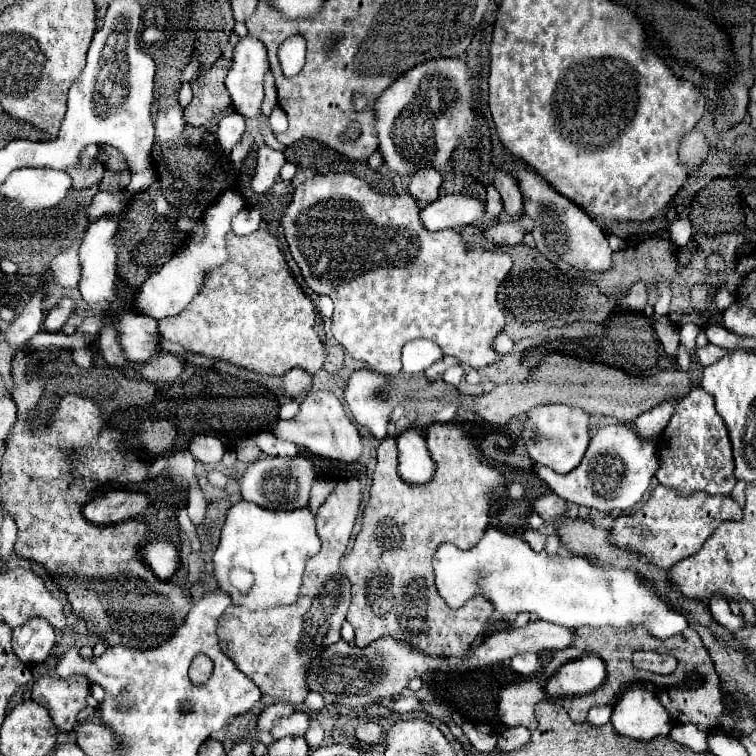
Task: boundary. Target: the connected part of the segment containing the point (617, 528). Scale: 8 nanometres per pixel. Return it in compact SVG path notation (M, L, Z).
M655 486L649 500L633 514L619 516L611 526L609 540L621 550L629 550L639 558L649 560L657 568L671 568L685 556L695 554L703 542L725 520L739 520L743 508L737 506L731 496L693 492L691 496L677 496L669 488Z

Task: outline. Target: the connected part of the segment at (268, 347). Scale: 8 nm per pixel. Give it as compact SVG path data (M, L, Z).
M265 228L249 236L237 236L229 232L227 250L229 250L227 264L223 264L221 268L213 270L207 276L205 286L193 298L193 302L181 314L159 322L163 338L181 344L187 352L199 352L211 358L221 358L259 374L281 376L295 366L303 368L309 374L319 372L325 362L325 348L315 332L317 312L309 296L295 282L289 264L285 262L279 250L277 240Z

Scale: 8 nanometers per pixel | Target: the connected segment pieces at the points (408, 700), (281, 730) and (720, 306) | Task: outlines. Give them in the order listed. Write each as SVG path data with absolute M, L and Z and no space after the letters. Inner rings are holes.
M409 694L409 696L395 698L395 700L391 700L391 702L383 700L381 704L387 706L387 708L393 708L393 712L399 712L399 714L405 714L405 712L419 712L419 710L423 710L423 708L421 708L421 700L415 698L415 696L411 696L411 694Z
M293 712L291 716L285 716L277 720L275 728L271 730L273 738L285 738L285 736L303 736L309 728L309 714L305 712Z
M721 286L721 288L717 288L717 290L715 290L715 298L713 298L713 304L715 304L715 308L717 308L719 312L727 310L727 308L729 308L733 302L735 302L735 300L733 300L733 294L729 292L729 288Z

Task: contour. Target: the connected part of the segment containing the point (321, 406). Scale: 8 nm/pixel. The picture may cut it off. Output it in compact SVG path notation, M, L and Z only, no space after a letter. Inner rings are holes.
M307 392L297 416L291 420L279 420L273 428L273 434L279 440L295 442L297 446L305 446L313 454L327 456L333 460L353 460L363 448L361 438L357 438L359 434L355 430L355 424L349 422L343 402L339 402L339 398L333 392ZM315 440L317 440L317 446L315 446Z

